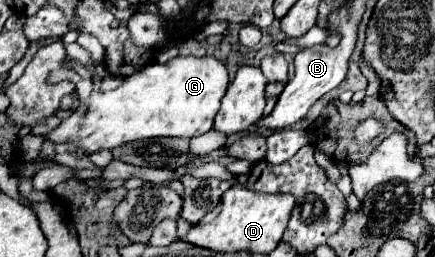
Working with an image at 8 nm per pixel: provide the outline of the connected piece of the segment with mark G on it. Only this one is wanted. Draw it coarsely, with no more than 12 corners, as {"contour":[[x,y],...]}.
{"contour":[[212,56],[148,64],[94,88],[76,156],[202,136],[228,72]]}

